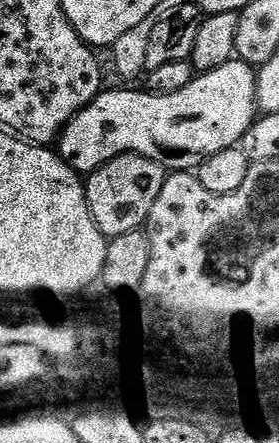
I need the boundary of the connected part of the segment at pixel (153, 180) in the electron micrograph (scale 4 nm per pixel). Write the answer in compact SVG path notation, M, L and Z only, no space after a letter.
M122 154L109 160L92 174L86 175L87 203L89 212L103 237L110 240L125 236L125 232L143 230L147 224L149 212L153 212L153 203L161 196L168 170L161 164L149 160L140 154Z

